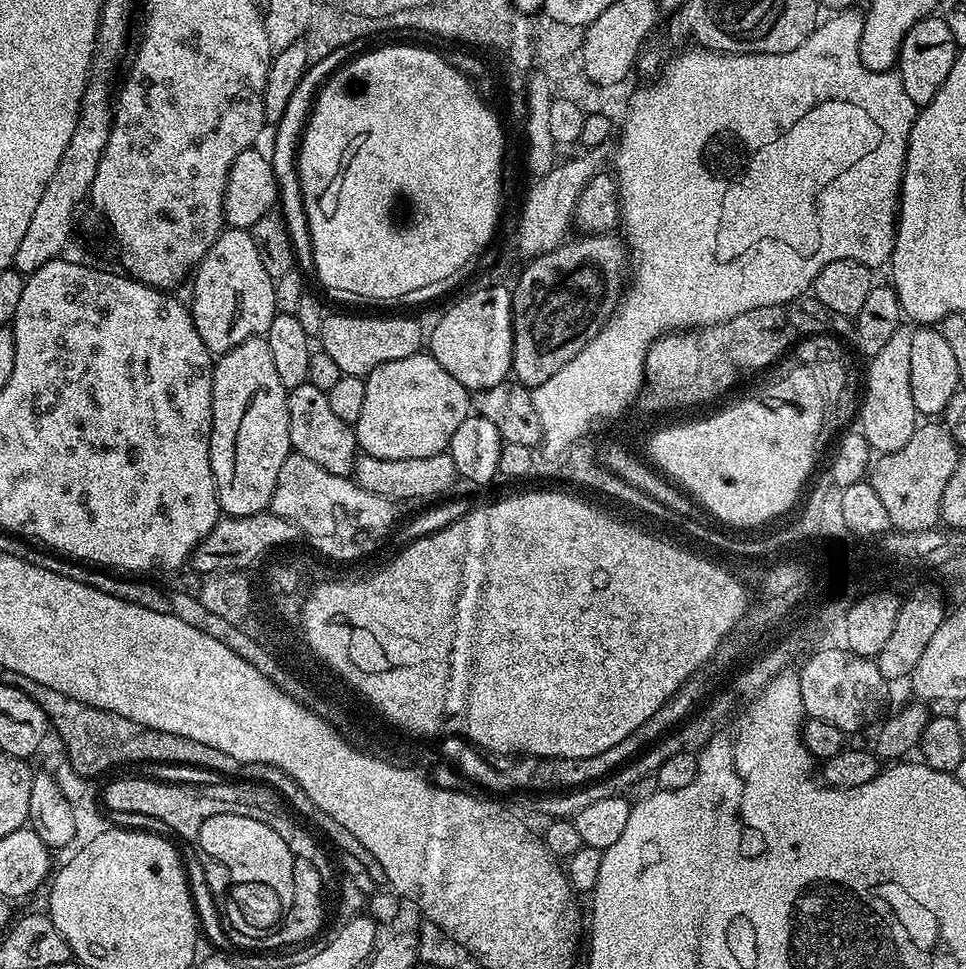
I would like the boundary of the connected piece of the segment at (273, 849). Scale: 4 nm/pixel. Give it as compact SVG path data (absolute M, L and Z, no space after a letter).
M214 814L214 818L202 822L198 848L208 848L212 856L220 856L232 868L236 880L264 880L264 884L272 884L280 892L280 900L294 902L294 857L290 846L270 826L238 814Z

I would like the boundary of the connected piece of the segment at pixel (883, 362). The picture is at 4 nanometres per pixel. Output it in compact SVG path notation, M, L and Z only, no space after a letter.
M901 326L896 333L867 361L868 381L863 381L862 396L864 392L864 401L860 404L860 424L858 431L866 438L866 442L871 446L873 453L883 454L902 450L906 442L910 442L910 434L918 427L918 413L914 406L914 398L910 394L910 338L913 329L908 326Z

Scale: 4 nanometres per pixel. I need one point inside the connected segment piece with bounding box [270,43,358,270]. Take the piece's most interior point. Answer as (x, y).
(284, 156)

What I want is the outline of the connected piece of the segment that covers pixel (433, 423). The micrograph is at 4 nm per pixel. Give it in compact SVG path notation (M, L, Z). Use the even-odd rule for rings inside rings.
M424 350L410 354L410 358L382 362L364 377L364 385L366 398L354 427L359 451L365 456L397 460L447 452L454 430L473 411L470 389L462 386L454 374L446 374L442 362Z

